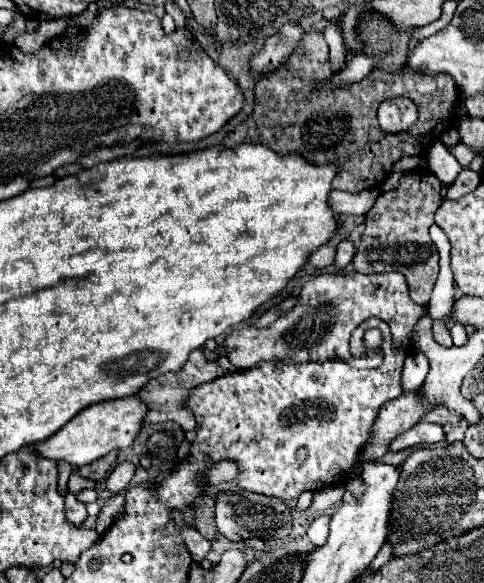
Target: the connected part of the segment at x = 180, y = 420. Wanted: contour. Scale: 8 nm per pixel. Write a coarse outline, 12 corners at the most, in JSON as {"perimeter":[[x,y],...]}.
{"perimeter":[[192,351],[180,371],[150,379],[138,397],[142,425],[176,421],[194,429],[190,389],[226,369]]}

